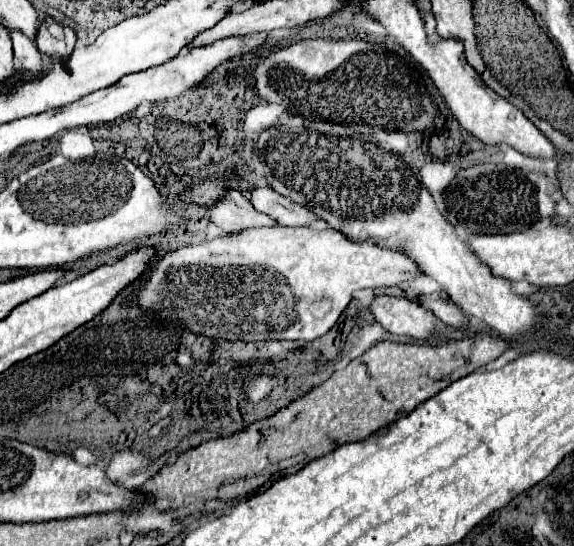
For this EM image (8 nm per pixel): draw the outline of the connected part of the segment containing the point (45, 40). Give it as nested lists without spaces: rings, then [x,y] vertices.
[[[44,18],[40,22],[36,38],[36,46],[40,52],[66,64],[70,52],[74,50],[74,44],[76,44],[76,34],[68,26],[62,26],[52,18]]]

